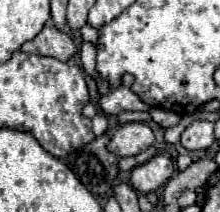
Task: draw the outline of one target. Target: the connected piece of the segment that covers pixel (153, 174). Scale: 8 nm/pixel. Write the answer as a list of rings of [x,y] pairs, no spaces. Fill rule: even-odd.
[[[157,154],[149,162],[133,168],[129,182],[133,190],[141,194],[149,194],[155,192],[159,186],[163,186],[173,176],[173,172],[175,172],[173,160],[165,154]]]

